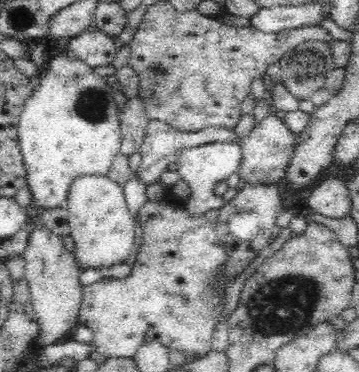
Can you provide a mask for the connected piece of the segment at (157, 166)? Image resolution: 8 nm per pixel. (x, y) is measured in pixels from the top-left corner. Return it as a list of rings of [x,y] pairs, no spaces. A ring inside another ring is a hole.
[[[149,120],[145,139],[140,147],[140,153],[142,155],[142,162],[140,168],[137,170],[139,176],[147,182],[147,185],[153,183],[160,175],[169,167],[169,165],[176,164],[179,159],[180,153],[183,153],[185,149],[191,149],[192,147],[199,147],[199,145],[207,145],[212,142],[235,142],[239,141],[236,137],[233,128],[227,127],[207,127],[193,133],[183,133],[178,129],[171,127],[164,121]]]

